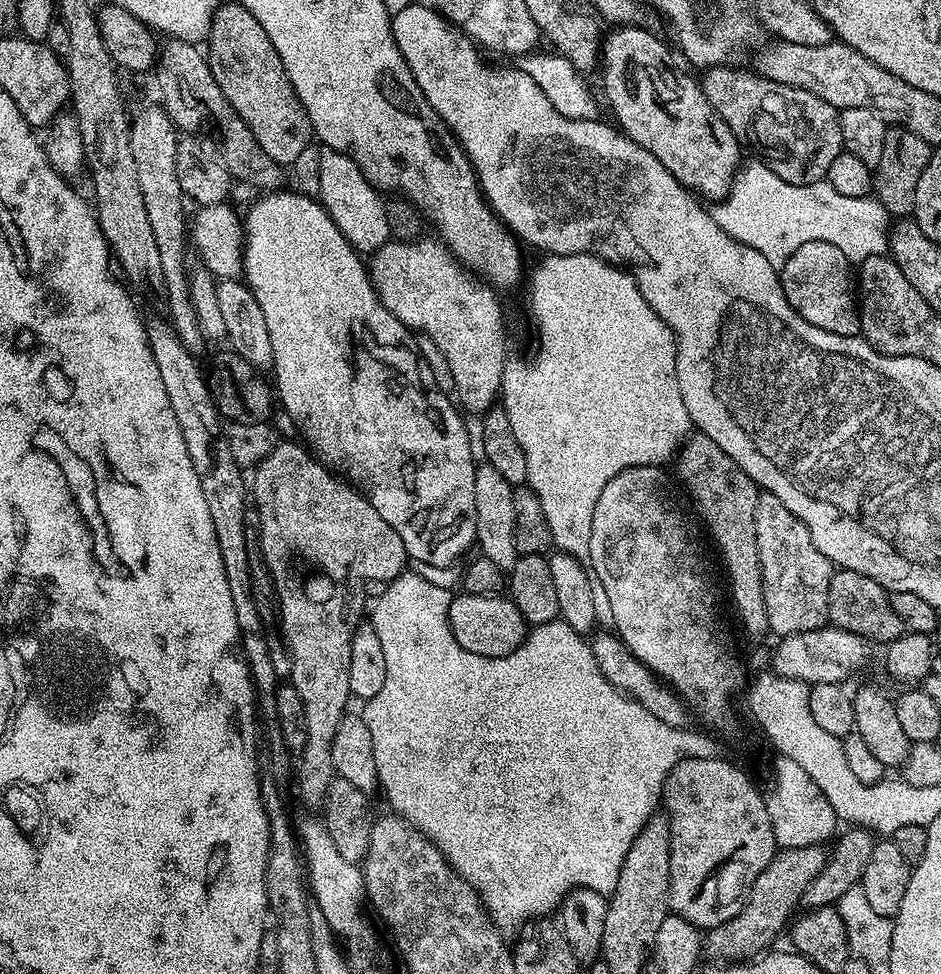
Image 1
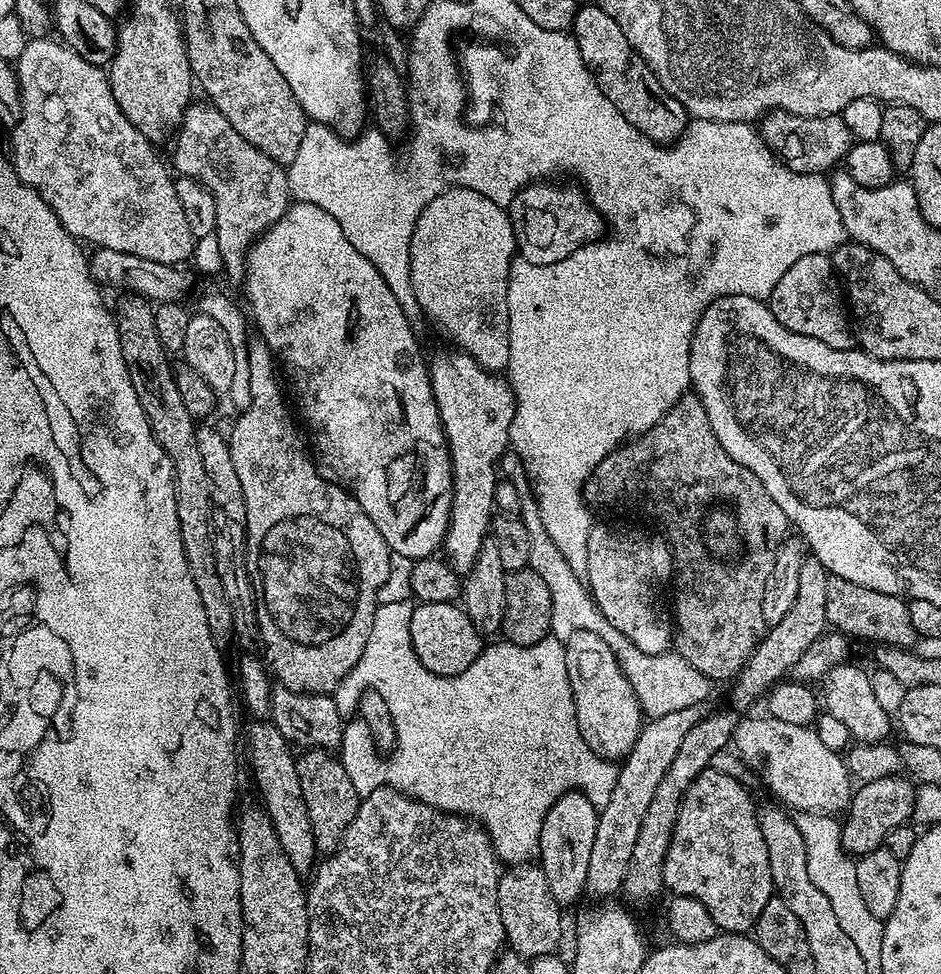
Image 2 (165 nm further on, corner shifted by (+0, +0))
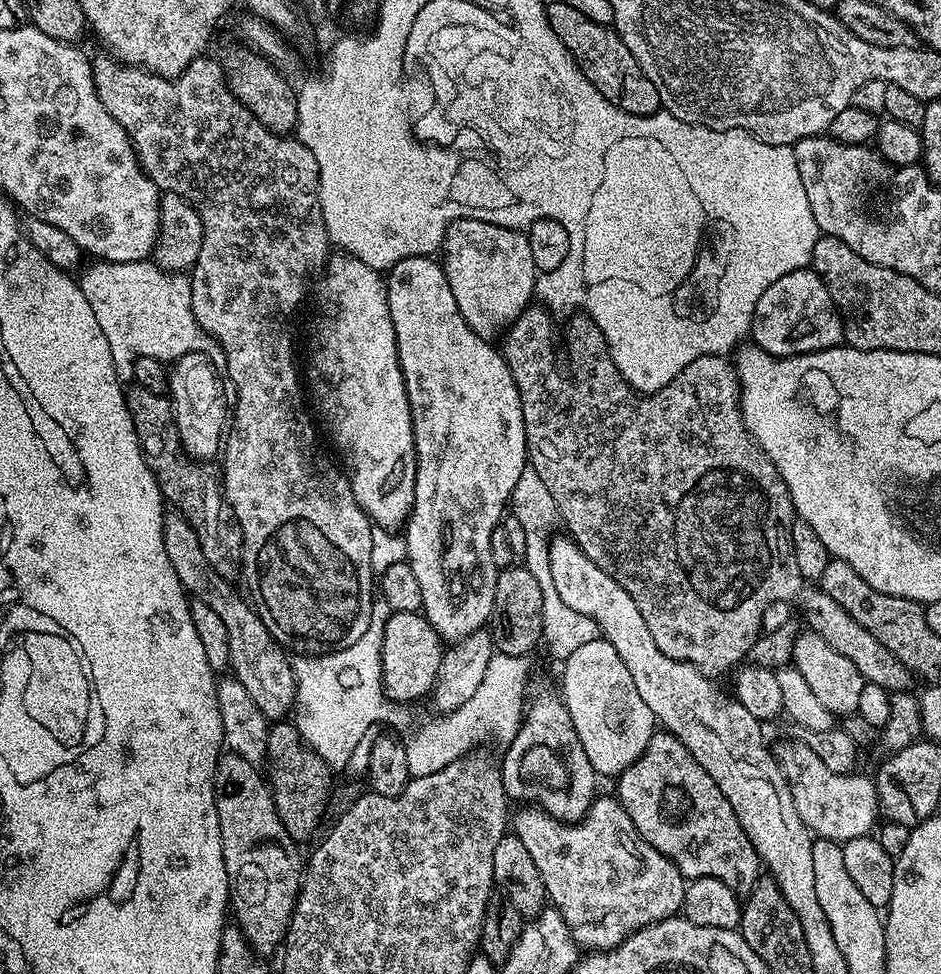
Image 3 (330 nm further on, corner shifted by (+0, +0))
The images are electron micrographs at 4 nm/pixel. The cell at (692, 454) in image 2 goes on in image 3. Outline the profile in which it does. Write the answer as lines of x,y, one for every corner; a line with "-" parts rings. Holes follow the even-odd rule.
529,306
524,313
518,317
514,323
503,333
502,351
504,361
510,366
510,374
515,378
518,386
518,394
522,402
522,418
524,419
524,433
528,439
528,458
527,463
538,472
546,487
550,490
550,495
557,504
557,514
566,529
567,535
576,543
606,574
613,576
618,583
630,594
630,598
636,600
638,610
642,610
642,619
650,629
650,638
654,638
654,646
666,654
666,658
674,658
694,666
704,676
717,678
723,672
731,673
749,655
750,642
761,635
762,629
760,619
762,614
772,604
791,604
797,609
804,611
804,620
809,629
817,632
826,642
830,642
830,647
838,650
838,654
850,658
854,666
858,666
858,674
862,674
865,682
874,686
882,686
889,694
894,692
907,692
913,686
914,674
870,630
866,630
830,594
826,594
824,589
815,583
804,579
798,570
798,562
794,559
794,542
792,541
792,526
794,523
794,509
792,499
788,493
786,482
778,474
774,462
763,450
759,448
751,434
746,430
744,419
740,413
740,380
736,377
736,365
731,359
723,355
703,356
686,370
678,374
662,390
651,394
641,394
622,378
618,366
608,349
606,338
602,330
589,316
576,314
564,328
564,352
556,356
556,324
553,313
543,306

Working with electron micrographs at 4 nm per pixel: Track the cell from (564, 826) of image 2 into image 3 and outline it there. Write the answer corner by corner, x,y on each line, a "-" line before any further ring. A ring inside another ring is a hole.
535,679
528,685
526,698
527,706
518,734
503,749
504,761
501,759
498,764
504,792
509,801
524,800
520,802
529,802
535,807
543,808
564,824
574,824
587,814
598,795
596,771
594,766
590,766
590,758
586,758
586,750
582,750
582,742
574,730
569,711
566,710
563,697
557,687
553,683
551,685
544,680

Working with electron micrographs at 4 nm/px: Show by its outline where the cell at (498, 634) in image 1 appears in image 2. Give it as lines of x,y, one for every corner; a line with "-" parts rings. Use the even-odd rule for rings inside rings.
430,602
429,604
417,603
412,610
410,618
410,642
414,646
414,654
417,655
418,662
422,663
434,674
444,676
456,676
462,674
471,663
480,658
482,649
482,633
476,629
474,622
464,613
463,607
459,603
453,602

